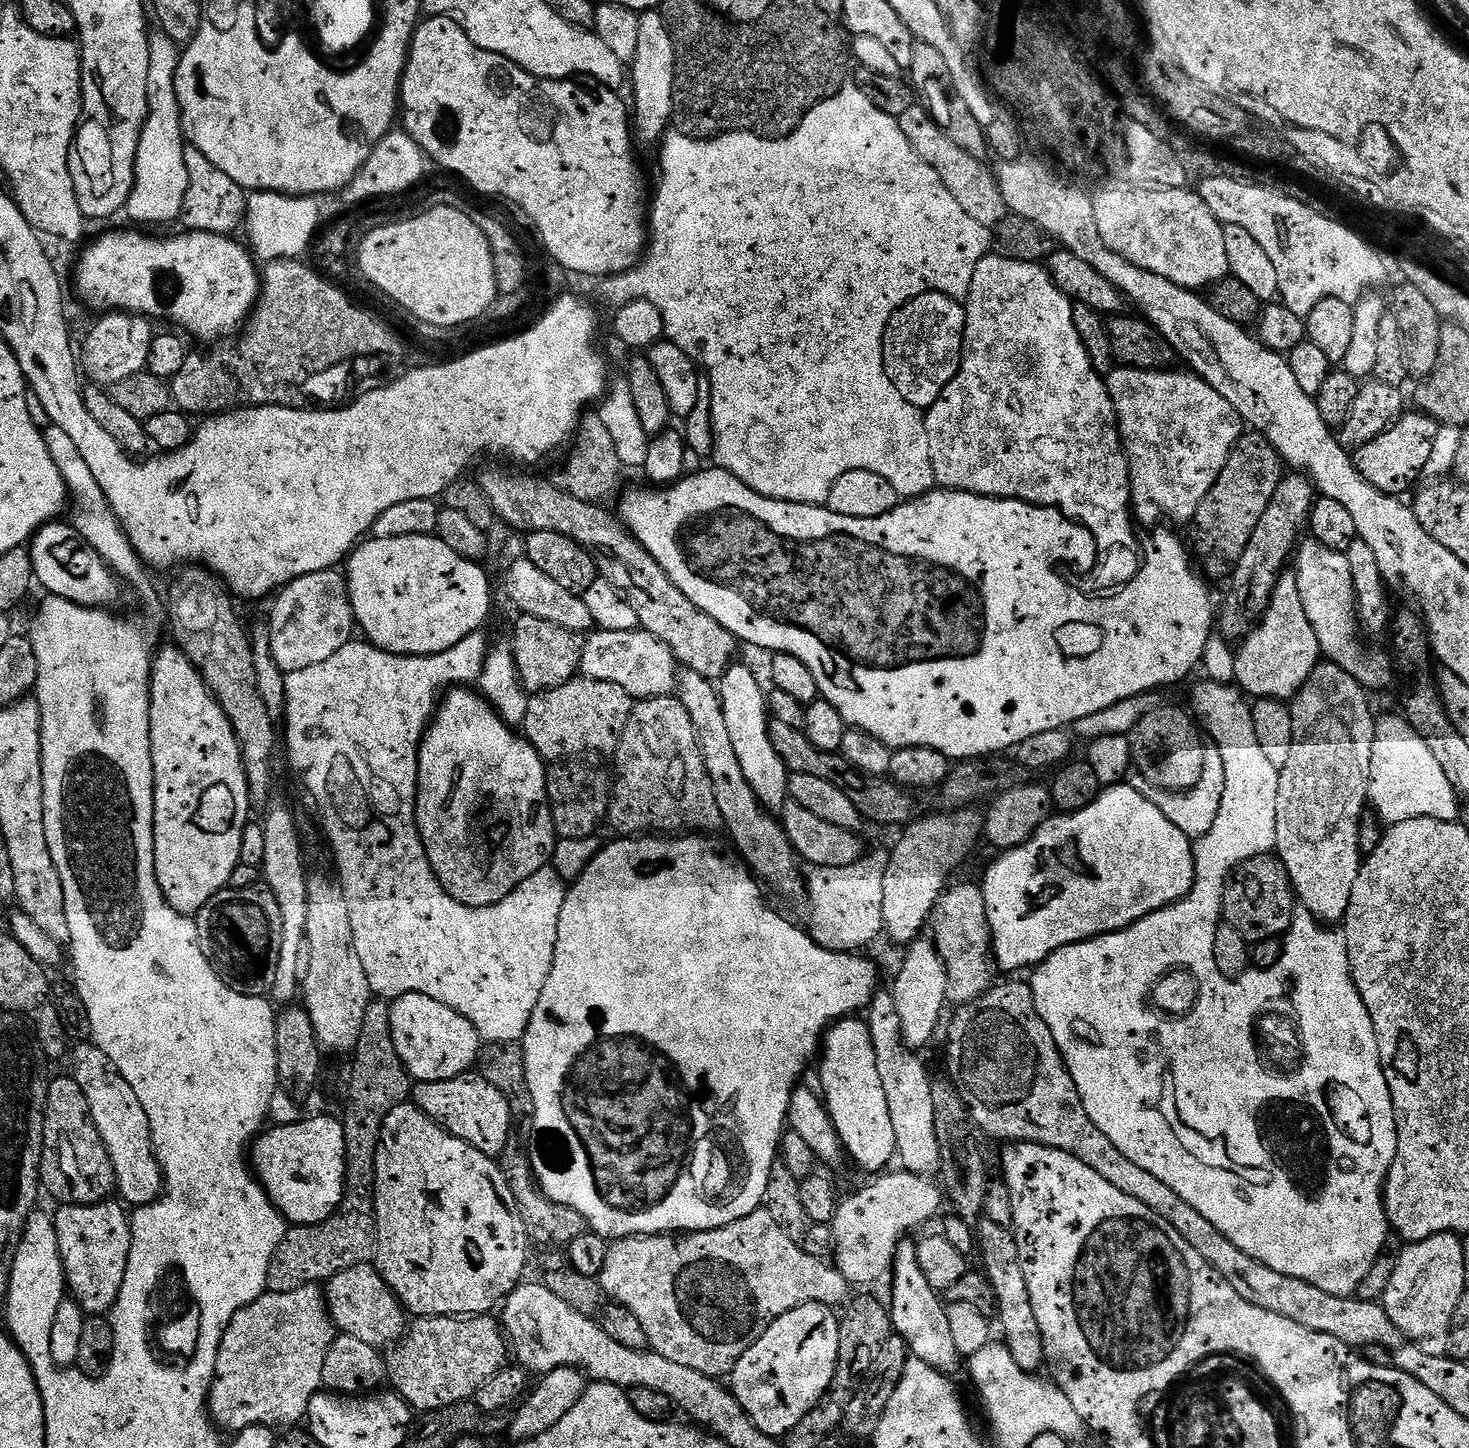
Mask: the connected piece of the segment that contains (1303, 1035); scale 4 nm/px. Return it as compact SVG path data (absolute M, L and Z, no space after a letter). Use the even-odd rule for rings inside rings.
M1203 680L1195 686L1190 694L1190 702L1195 719L1201 724L1205 733L1216 739L1223 767L1225 769L1226 783L1224 786L1223 800L1220 803L1219 816L1214 826L1204 836L1195 841L1196 849L1196 885L1185 900L1179 900L1171 904L1169 908L1158 910L1138 922L1134 922L1128 928L1117 932L1108 932L1104 936L1096 936L1093 940L1083 940L1077 944L1066 946L1050 958L1036 965L1031 973L1030 983L1032 992L1036 996L1036 1005L1042 1014L1042 1018L1052 1027L1052 1033L1060 1041L1060 1053L1064 1056L1072 1076L1084 1099L1084 1105L1092 1115L1092 1120L1105 1134L1126 1154L1131 1160L1141 1164L1146 1170L1157 1176L1159 1180L1166 1182L1184 1200L1195 1205L1204 1216L1217 1224L1229 1240L1235 1241L1244 1252L1263 1261L1274 1270L1284 1274L1290 1274L1296 1278L1308 1280L1330 1293L1339 1296L1350 1296L1357 1291L1360 1283L1371 1272L1385 1251L1384 1243L1390 1233L1390 1217L1386 1207L1385 1189L1388 1183L1388 1172L1396 1161L1400 1151L1400 1130L1397 1124L1398 1113L1396 1105L1386 1103L1384 1108L1384 1121L1376 1116L1365 1128L1360 1128L1356 1136L1339 1120L1344 1108L1339 1102L1343 1096L1356 1096L1360 1088L1364 1092L1372 1089L1381 1089L1384 1094L1391 1091L1389 1075L1386 1066L1380 1057L1380 1038L1377 1035L1377 1024L1369 1011L1364 997L1352 974L1351 941L1345 934L1336 930L1334 926L1323 924L1310 912L1297 913L1288 929L1285 941L1285 954L1274 966L1268 968L1251 967L1240 979L1229 978L1220 969L1220 962L1216 952L1216 935L1222 923L1224 911L1224 889L1226 881L1246 861L1254 857L1269 855L1277 849L1280 842L1282 828L1282 805L1281 805L1281 778L1282 772L1279 765L1266 754L1262 742L1258 739L1257 730L1254 727L1253 712L1249 699L1245 693L1235 685L1222 684L1220 682ZM1173 964L1186 964L1188 970L1196 970L1204 980L1204 996L1196 1000L1198 1012L1194 1014L1170 1014L1169 1017L1158 1014L1146 1004L1146 986L1158 979L1159 971L1164 971ZM1284 980L1291 983L1284 986Z

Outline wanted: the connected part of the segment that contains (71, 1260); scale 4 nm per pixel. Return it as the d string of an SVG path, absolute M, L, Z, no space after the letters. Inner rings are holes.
M108 1198L99 1204L73 1203L72 1208L55 1213L67 1283L76 1291L75 1299L92 1314L107 1313L107 1308L115 1309L129 1283L128 1263L132 1264L134 1260L134 1216L117 1200Z

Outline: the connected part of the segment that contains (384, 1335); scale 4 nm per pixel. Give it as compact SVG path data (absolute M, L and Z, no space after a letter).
M372 1262L359 1264L333 1276L326 1286L329 1311L337 1329L345 1333L373 1342L381 1342L380 1340L396 1342L405 1335L409 1327L409 1313L406 1311L404 1301L386 1279L385 1273L381 1269L379 1272L376 1266Z

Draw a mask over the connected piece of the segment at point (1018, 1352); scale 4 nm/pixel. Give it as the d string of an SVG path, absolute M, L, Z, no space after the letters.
M987 1218L981 1221L980 1227L978 1246L980 1244L985 1254L988 1255L986 1272L996 1289L998 1309L1000 1308L1000 1324L1004 1327L1005 1334L1008 1335L1004 1335L1006 1343L1022 1371L1029 1374L1039 1373L1036 1371L1044 1364L1046 1341L1037 1305L1032 1303L1032 1292L1028 1289L1028 1273L1022 1263L1017 1233L1012 1228L1003 1228Z

